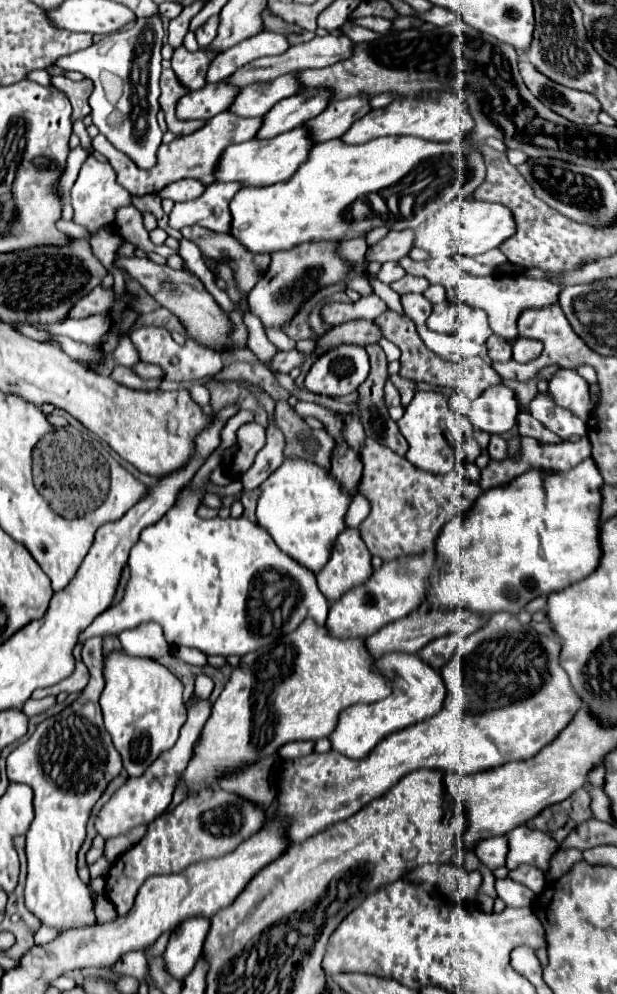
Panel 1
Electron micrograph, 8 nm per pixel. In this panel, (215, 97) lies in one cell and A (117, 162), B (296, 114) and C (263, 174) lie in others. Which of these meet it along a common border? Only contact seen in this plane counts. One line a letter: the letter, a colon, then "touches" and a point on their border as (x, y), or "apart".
A: touches (217, 113)
B: apart
C: apart

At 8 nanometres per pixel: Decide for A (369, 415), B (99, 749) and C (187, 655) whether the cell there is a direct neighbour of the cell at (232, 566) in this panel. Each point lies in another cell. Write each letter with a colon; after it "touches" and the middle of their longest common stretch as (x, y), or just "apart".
A: apart
B: touches (92, 636)
C: touches (191, 647)

